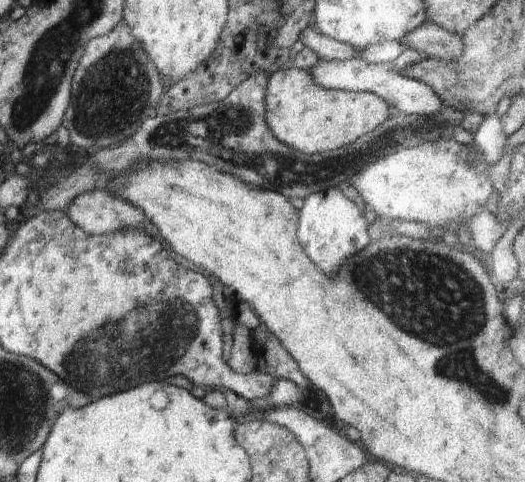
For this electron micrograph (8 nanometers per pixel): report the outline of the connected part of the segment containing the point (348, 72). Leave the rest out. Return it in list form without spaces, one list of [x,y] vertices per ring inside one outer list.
[[[352,58],[344,61],[318,61],[312,69],[308,69],[312,79],[326,89],[339,89],[344,91],[372,92],[381,97],[389,106],[396,107],[405,114],[430,117],[442,111],[442,101],[434,90],[426,83],[414,78],[406,77],[398,71],[393,63],[366,63],[364,59]]]

